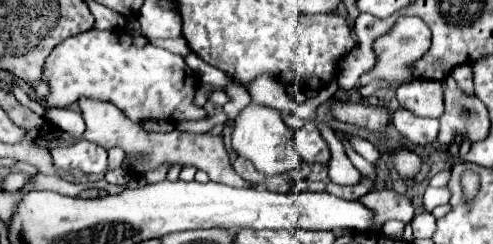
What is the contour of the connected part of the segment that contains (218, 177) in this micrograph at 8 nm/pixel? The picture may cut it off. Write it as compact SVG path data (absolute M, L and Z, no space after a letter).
M83 98L77 104L79 104L79 110L81 110L81 114L85 118L85 124L87 124L87 130L85 130L83 138L103 146L105 150L109 150L113 146L121 146L128 156L135 155L135 153L143 156L145 162L141 166L137 166L137 170L135 170L139 175L145 175L147 170L157 168L163 162L169 162L169 164L179 162L183 166L193 164L195 168L205 170L213 182L225 182L229 186L249 186L233 170L221 136L211 136L209 132L193 136L193 134L185 134L185 132L179 132L179 130L163 132L163 134L161 132L145 132L140 124L132 122L123 112L119 112L119 108L113 108L113 104L107 104L107 102L101 102L101 100L91 100L91 98Z

